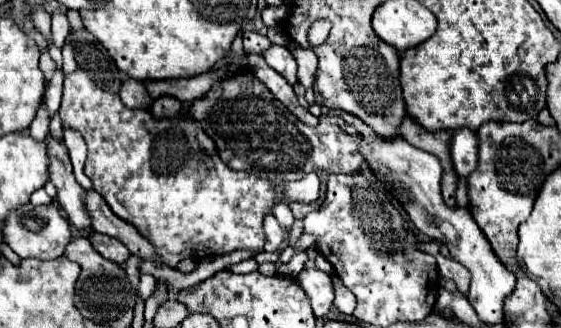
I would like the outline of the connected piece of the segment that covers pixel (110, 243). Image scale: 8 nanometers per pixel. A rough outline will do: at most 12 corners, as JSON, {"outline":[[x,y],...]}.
{"outline":[[95,232],[91,244],[97,252],[117,264],[129,258],[119,240]]}

